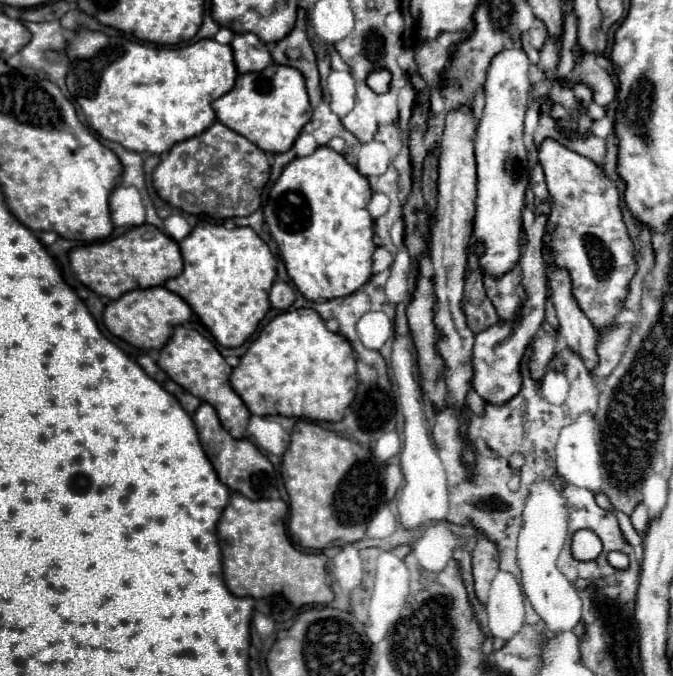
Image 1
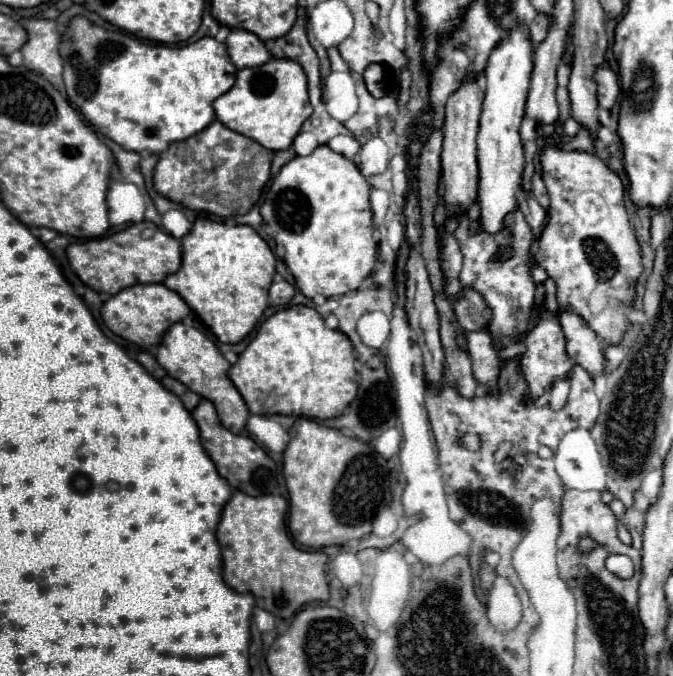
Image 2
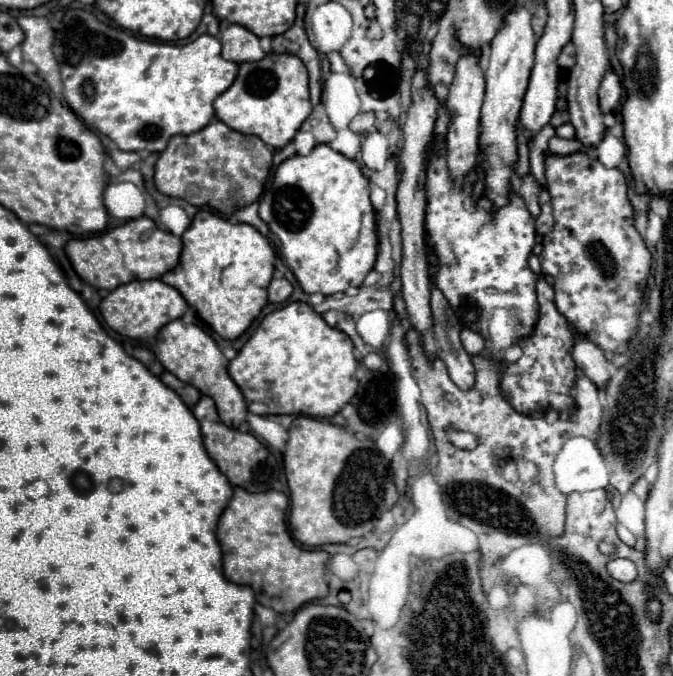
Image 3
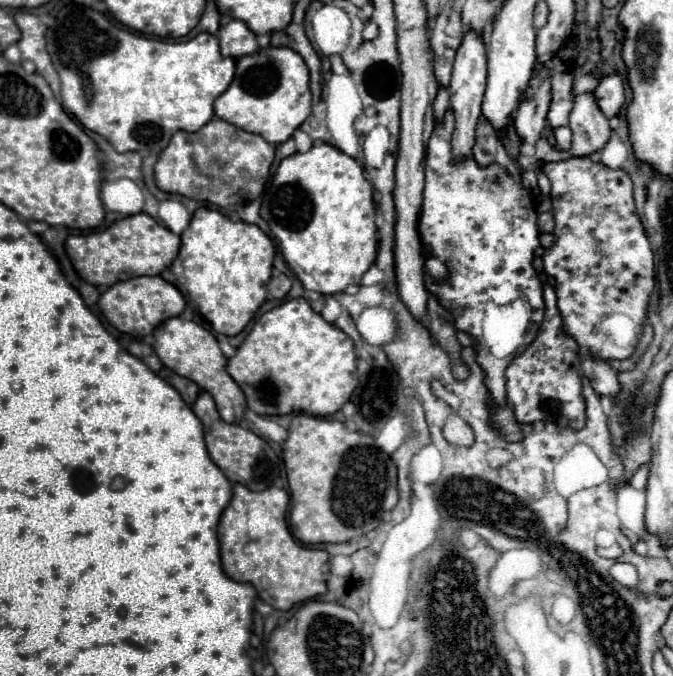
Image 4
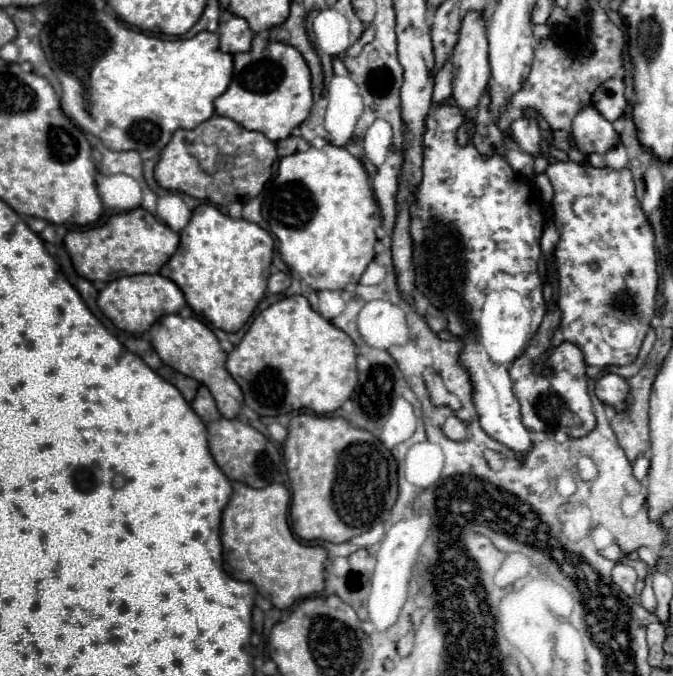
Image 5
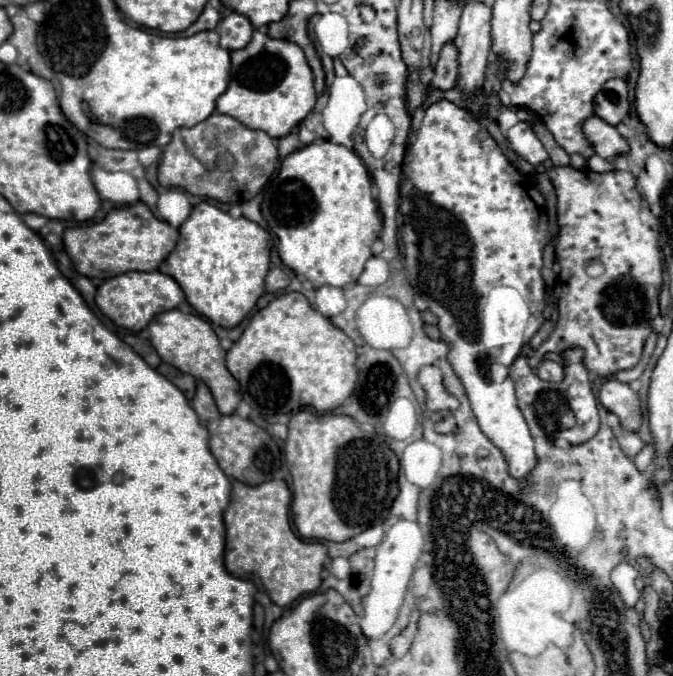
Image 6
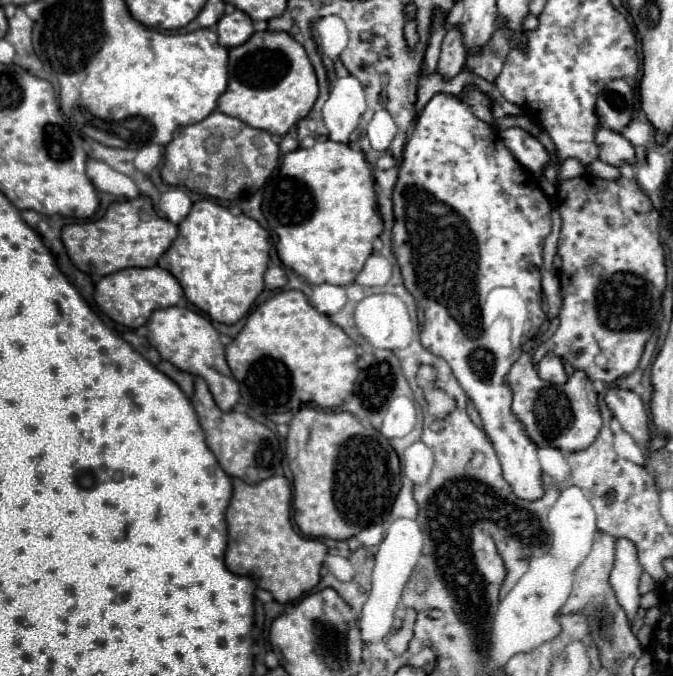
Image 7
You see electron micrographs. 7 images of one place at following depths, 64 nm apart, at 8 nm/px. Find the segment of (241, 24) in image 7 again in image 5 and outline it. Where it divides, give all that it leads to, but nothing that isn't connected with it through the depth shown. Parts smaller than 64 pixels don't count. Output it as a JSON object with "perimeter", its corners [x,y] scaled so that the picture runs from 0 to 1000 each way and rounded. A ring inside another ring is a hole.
{"perimeter":[[[345,24],[342,30],[330,33],[324,38],[324,50],[327,50],[327,74],[339,80],[366,77],[374,68],[377,56],[377,47],[371,44],[368,33],[357,24]]]}

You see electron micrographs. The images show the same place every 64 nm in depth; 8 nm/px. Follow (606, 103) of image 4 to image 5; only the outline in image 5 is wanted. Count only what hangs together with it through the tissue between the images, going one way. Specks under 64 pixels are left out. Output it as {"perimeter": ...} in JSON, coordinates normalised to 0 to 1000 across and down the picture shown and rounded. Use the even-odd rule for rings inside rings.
{"perimeter":[[[918,115],[900,118],[880,142],[880,157],[903,178],[918,178],[930,163],[930,142],[927,142],[927,121]]]}

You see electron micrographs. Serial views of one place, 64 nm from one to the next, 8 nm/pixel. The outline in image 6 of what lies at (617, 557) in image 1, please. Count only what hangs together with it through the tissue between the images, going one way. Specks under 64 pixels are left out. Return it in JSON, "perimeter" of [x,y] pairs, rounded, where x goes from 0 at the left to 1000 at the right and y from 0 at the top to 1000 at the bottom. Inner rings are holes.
{"perimeter":[[[924,828],[912,843],[909,843],[909,864],[912,870],[918,873],[921,885],[927,888],[927,893],[933,899],[942,899],[942,893],[948,891],[951,885],[951,876],[945,870],[945,855],[948,855],[948,843],[933,831],[933,828]]]}

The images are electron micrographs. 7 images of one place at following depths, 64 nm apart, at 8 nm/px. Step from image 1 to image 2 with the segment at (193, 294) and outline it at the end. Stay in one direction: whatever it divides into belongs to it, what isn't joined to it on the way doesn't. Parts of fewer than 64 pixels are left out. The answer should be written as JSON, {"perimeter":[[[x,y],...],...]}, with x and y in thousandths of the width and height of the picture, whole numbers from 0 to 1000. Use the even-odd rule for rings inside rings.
{"perimeter":[[[294,320],[288,325],[285,340],[267,355],[270,358],[270,391],[264,402],[256,408],[247,408],[244,423],[264,432],[276,450],[297,467],[297,473],[312,482],[312,488],[321,494],[327,506],[351,509],[366,494],[374,491],[380,476],[386,473],[389,462],[398,453],[398,426],[407,411],[410,399],[410,379],[401,370],[401,364],[386,352],[386,346],[366,331],[339,334],[324,325],[312,325],[309,320]]]}

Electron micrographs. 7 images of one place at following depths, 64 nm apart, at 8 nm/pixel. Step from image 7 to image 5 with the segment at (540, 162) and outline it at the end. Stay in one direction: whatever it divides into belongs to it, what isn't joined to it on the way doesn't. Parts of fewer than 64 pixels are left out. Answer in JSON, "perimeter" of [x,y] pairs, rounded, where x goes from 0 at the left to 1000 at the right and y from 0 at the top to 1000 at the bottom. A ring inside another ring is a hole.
{"perimeter":[[[770,175],[761,186],[758,186],[758,195],[761,195],[761,204],[764,204],[764,210],[779,222],[779,225],[785,225],[788,231],[793,231],[793,234],[799,234],[799,231],[814,231],[811,225],[805,225],[805,219],[802,219],[802,207],[805,207],[805,201],[802,201],[802,189],[799,189],[799,183],[793,180],[793,178],[785,178],[785,175]]]}

